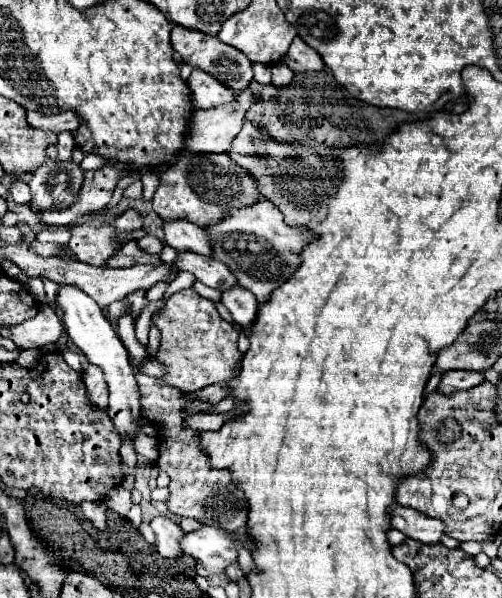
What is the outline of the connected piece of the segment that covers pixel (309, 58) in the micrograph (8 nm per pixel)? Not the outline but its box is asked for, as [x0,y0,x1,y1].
[284,36,326,72]

